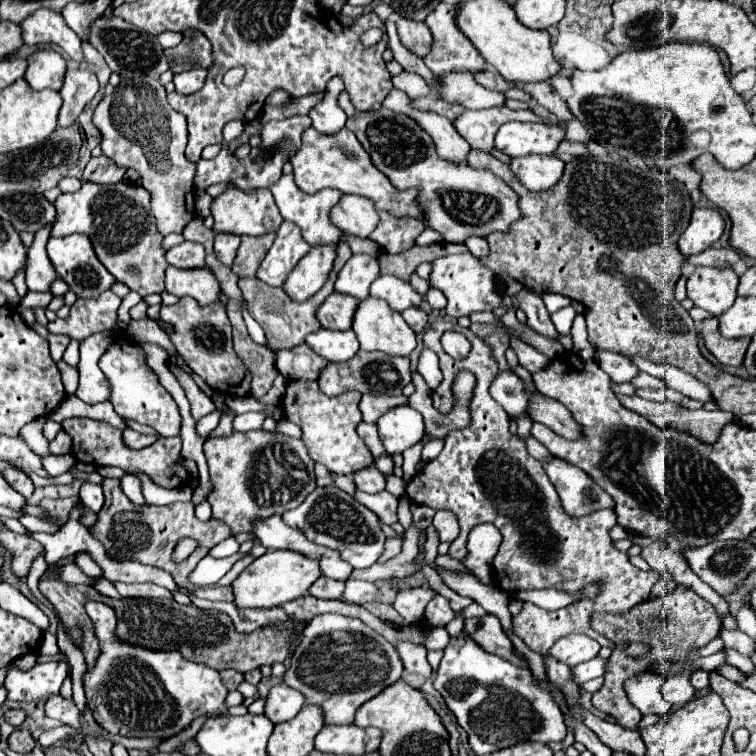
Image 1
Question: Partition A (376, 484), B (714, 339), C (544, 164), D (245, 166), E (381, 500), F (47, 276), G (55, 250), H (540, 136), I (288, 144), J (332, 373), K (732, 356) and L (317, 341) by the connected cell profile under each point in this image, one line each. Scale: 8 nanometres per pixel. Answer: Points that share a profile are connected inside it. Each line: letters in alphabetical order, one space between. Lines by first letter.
A
B K
C
D I
E
F
G
H
J
L

